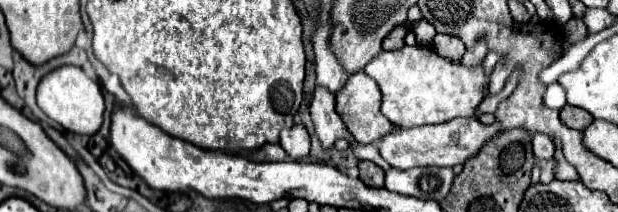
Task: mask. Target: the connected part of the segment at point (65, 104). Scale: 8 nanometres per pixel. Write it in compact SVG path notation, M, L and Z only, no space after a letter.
M61 66L49 72L37 88L39 108L65 130L75 134L95 134L103 124L105 100L97 82L93 82L79 66Z

